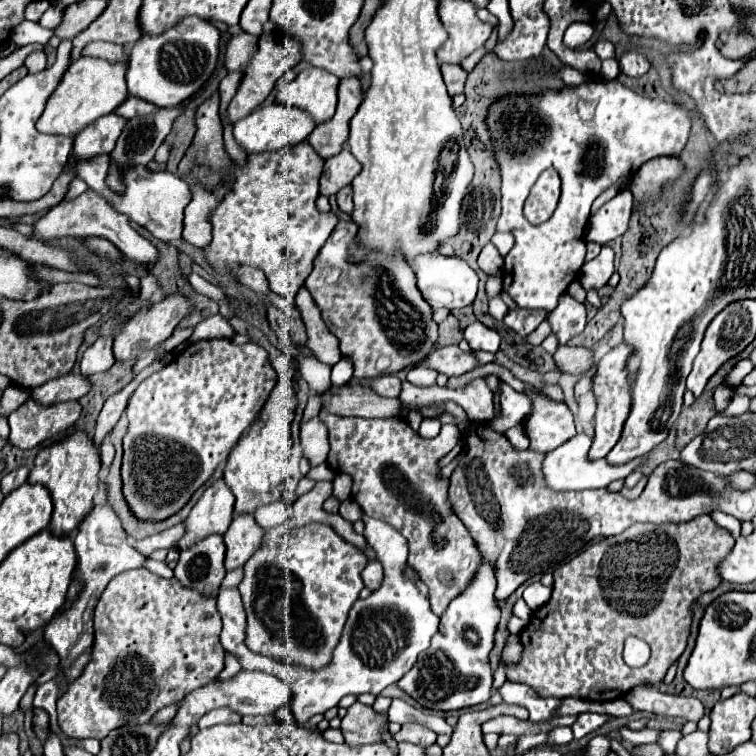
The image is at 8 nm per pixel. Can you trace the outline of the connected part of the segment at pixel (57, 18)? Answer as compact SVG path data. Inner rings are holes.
M50 6L41 16L39 24L46 29L55 29L62 22L63 12L58 6Z

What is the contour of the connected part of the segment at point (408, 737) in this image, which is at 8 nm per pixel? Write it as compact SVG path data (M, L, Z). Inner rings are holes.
M403 724L403 728L393 736L397 742L413 742L421 748L427 748L431 744L435 744L437 734L431 732L429 728L421 726L421 724Z

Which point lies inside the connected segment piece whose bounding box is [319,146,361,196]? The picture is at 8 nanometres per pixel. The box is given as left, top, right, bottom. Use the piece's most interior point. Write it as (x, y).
(340, 170)

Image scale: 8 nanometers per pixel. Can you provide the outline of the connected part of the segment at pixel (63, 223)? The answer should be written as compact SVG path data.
M85 190L83 194L79 194L73 200L63 200L61 204L57 204L55 208L51 208L37 224L35 224L35 238L49 242L55 238L63 238L63 236L103 236L109 238L111 244L115 244L123 256L137 260L137 262L155 262L157 260L157 250L151 242L147 242L143 236L139 236L125 214L119 214L105 196L101 196L99 192L93 190Z

